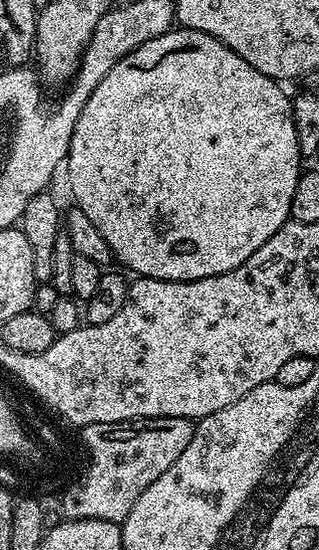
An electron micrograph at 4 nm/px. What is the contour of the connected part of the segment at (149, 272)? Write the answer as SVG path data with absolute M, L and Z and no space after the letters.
M188 27L167 31L162 33L162 37L154 37L154 41L146 41L146 45L138 45L129 55L119 59L114 65L114 69L110 69L110 73L106 73L102 77L102 81L98 81L98 89L94 89L94 93L90 93L90 101L86 101L86 105L82 109L82 117L78 117L78 125L74 125L74 133L66 160L66 171L68 167L68 183L72 186L73 197L76 198L73 199L75 206L79 207L82 213L86 213L86 217L90 217L91 223L94 224L94 229L98 229L98 233L102 233L102 237L106 237L106 245L110 245L115 262L121 263L121 265L119 264L121 268L129 267L133 271L131 274L136 277L178 281L179 283L194 281L202 277L214 277L218 273L230 273L230 269L238 269L238 265L242 265L246 261L246 257L250 257L250 253L255 253L262 245L266 245L266 241L270 241L270 237L274 237L274 233L278 233L278 229L282 229L282 225L289 222L290 203L294 201L294 189L297 188L302 174L302 166L300 167L302 156L292 116L293 100L289 93L287 95L280 87L283 86L277 80L266 77L266 73L258 73L258 69L254 69L254 65L246 65L246 61L242 61L242 57L238 57L238 53L234 53L229 47L222 45L222 41L201 31L192 31Z

